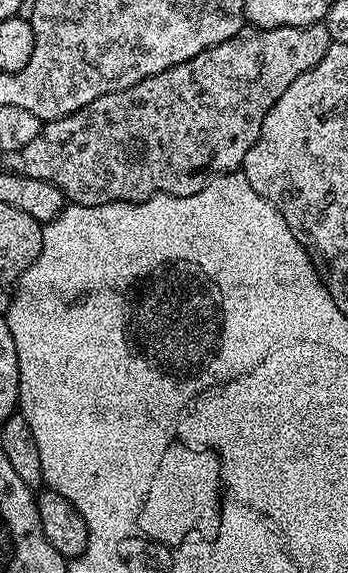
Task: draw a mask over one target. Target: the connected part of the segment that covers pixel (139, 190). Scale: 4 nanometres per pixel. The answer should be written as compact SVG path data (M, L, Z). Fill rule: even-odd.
M310 23L307 27L259 27L256 29L245 29L242 30L241 34L231 37L227 41L215 44L214 47L208 47L205 51L200 51L195 57L191 57L187 61L183 61L179 65L174 67L168 67L163 69L163 73L155 73L151 77L147 77L143 81L139 81L135 85L131 85L127 89L122 91L116 91L115 93L107 93L103 97L99 97L95 101L91 101L87 105L83 105L83 109L79 109L75 113L70 115L64 115L62 119L50 119L44 124L39 133L39 137L35 137L35 141L31 141L31 145L27 145L19 152L19 159L21 159L20 170L31 176L33 179L38 179L39 181L47 181L48 183L54 183L58 189L65 194L66 200L70 204L76 205L78 207L94 207L99 205L102 201L108 201L111 203L142 203L145 199L151 199L154 195L194 195L199 193L206 187L207 184L212 181L212 179L220 179L222 175L234 174L240 168L241 163L247 157L247 149L251 149L251 145L255 145L255 141L259 137L261 132L261 126L265 120L265 115L270 109L275 105L275 101L279 101L279 97L283 97L283 93L291 85L291 81L295 81L299 76L301 76L305 71L310 71L315 65L319 65L319 61L323 61L323 57L327 53L327 49L330 45L329 29L328 26L322 25L321 23Z

